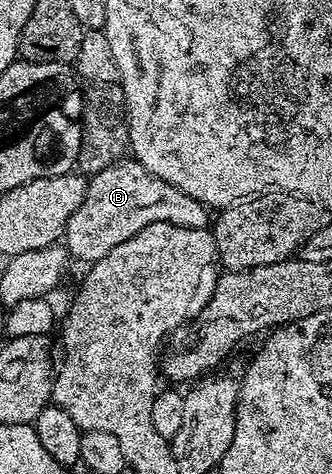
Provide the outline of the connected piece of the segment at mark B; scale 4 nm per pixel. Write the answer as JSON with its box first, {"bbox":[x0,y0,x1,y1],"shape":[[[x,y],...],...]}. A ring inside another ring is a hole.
{"bbox":[62,159,209,263],"shape":[[[125,159],[91,174],[87,182],[86,195],[74,215],[70,215],[62,238],[69,254],[83,263],[102,259],[102,255],[114,251],[118,243],[126,243],[126,239],[138,235],[138,231],[150,227],[150,223],[165,221],[195,229],[209,224],[208,206],[198,203],[198,199],[190,199],[178,191],[178,187],[170,187],[170,183],[158,179],[158,175],[150,175],[150,171],[134,159]]]}

